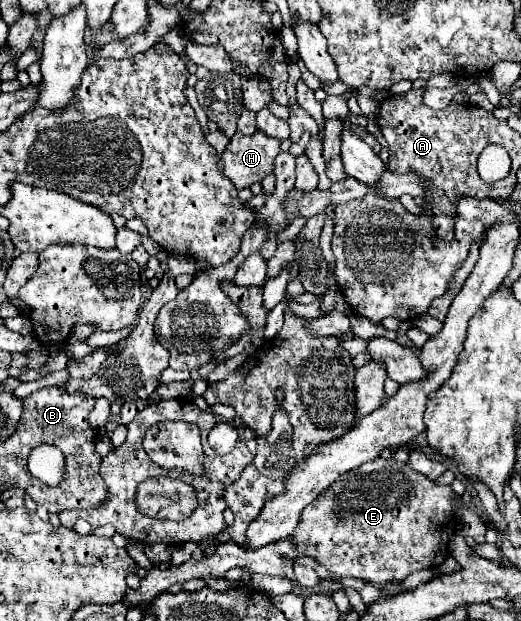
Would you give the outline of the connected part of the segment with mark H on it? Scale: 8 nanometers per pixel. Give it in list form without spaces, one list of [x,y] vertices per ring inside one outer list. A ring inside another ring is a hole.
[[[236,131],[222,155],[224,175],[234,183],[236,189],[260,183],[266,175],[272,173],[274,159],[278,153],[278,139],[266,137],[260,131],[252,137],[246,137]]]

